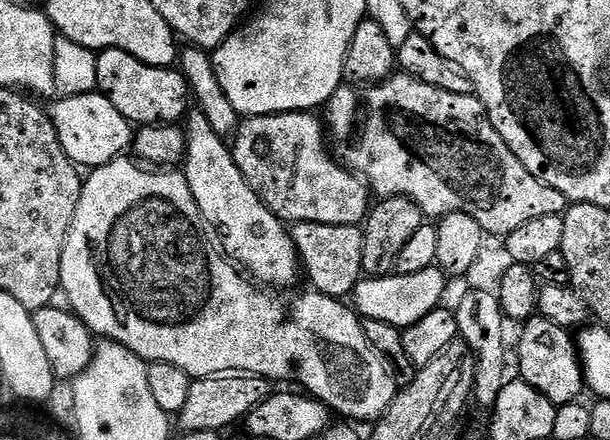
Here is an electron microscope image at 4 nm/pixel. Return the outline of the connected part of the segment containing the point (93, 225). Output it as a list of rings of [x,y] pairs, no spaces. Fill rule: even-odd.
[[[120,158],[100,168],[90,169],[83,181],[81,202],[77,202],[77,212],[73,214],[65,250],[61,254],[59,283],[61,291],[67,295],[70,311],[96,337],[115,340],[150,363],[169,362],[169,366],[185,370],[189,377],[246,374],[278,382],[287,376],[282,362],[275,357],[279,348],[275,341],[279,336],[278,320],[279,316],[286,314],[287,308],[295,308],[291,312],[291,324],[295,328],[303,328],[303,336],[295,340],[295,352],[304,360],[299,368],[300,378],[311,384],[315,376],[319,376],[315,384],[319,391],[316,392],[318,399],[334,411],[336,408],[345,418],[369,424],[382,417],[392,404],[398,388],[369,347],[363,333],[363,320],[354,307],[347,305],[346,308],[342,299],[314,290],[283,290],[272,294],[244,275],[228,257],[221,254],[218,247],[207,245],[203,237],[205,221],[199,214],[193,190],[189,190],[189,182],[182,171],[148,170],[134,159],[127,159]]]

